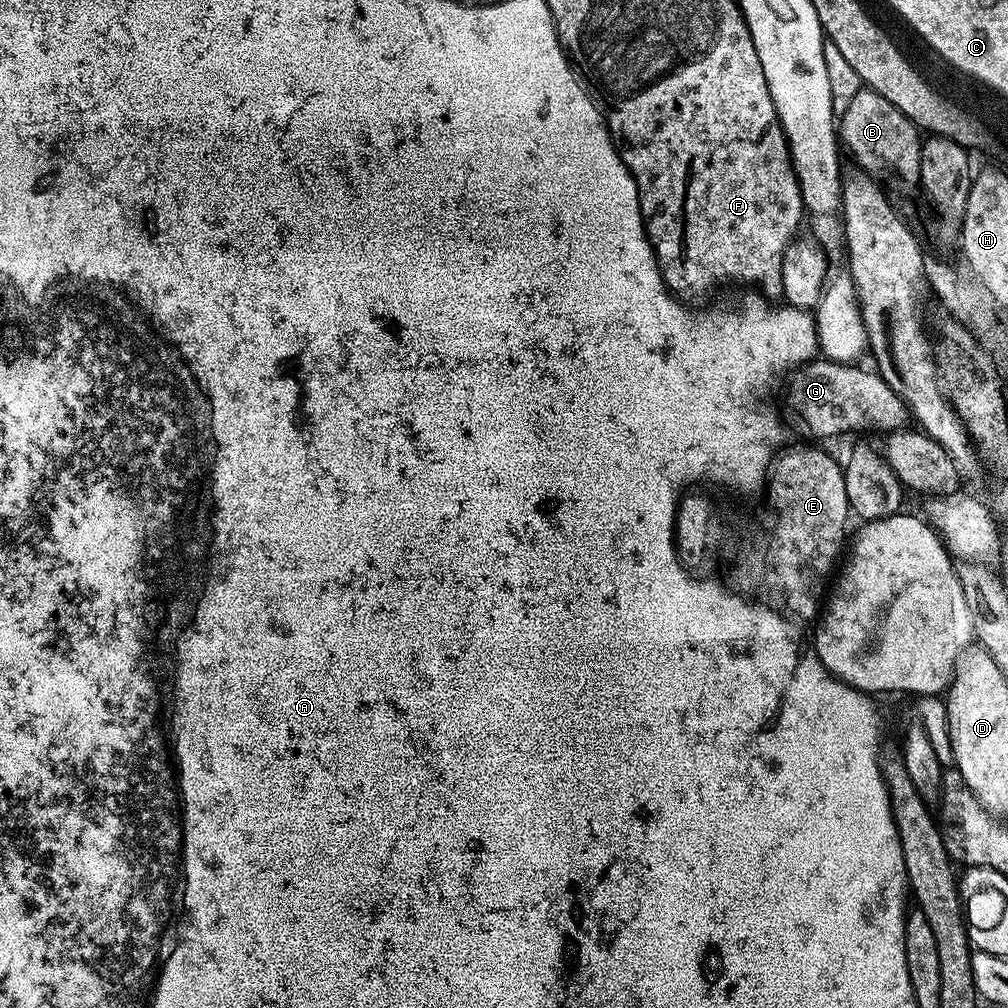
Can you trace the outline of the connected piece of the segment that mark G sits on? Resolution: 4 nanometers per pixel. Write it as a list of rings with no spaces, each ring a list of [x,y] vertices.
[[[814,358],[787,373],[787,394],[784,408],[794,429],[812,438],[832,438],[862,429],[867,422],[884,432],[905,427],[910,420],[910,409],[887,380],[877,371],[860,368],[858,364],[842,364],[827,358]]]

